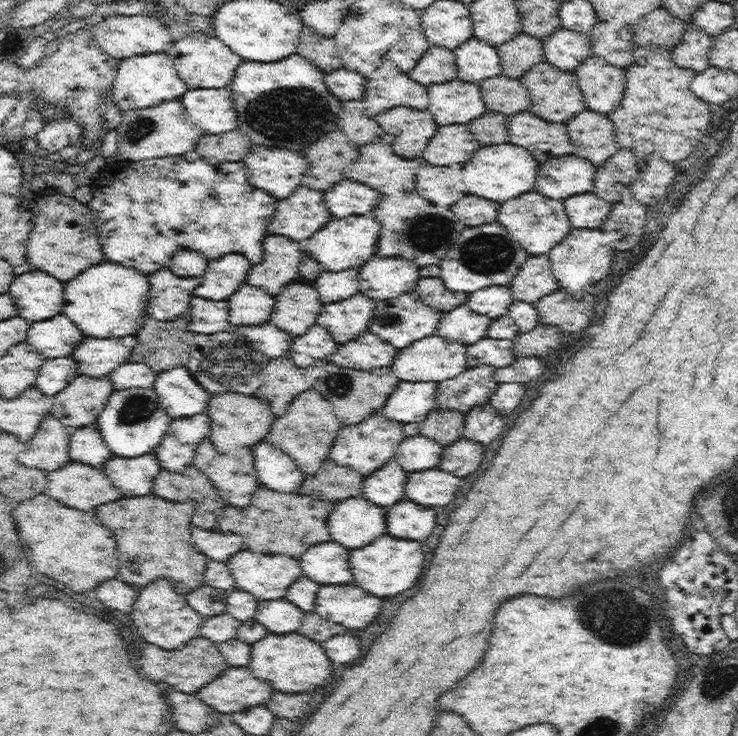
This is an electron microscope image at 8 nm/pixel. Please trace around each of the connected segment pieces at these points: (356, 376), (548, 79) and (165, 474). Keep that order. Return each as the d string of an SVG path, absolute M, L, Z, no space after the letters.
M330 362L325 363L322 368L322 374L320 374L318 382L314 384L314 390L320 392L332 404L340 424L352 426L361 423L370 415L380 413L399 382L398 376L391 368L378 368L378 370L364 372L344 368Z
M536 64L530 68L529 72L522 76L521 83L532 94L531 101L534 110L531 110L539 117L546 120L554 120L554 122L570 122L572 118L576 118L578 114L582 114L586 110L584 104L584 94L578 88L578 78L576 72L566 72L560 68L554 68L552 64Z
M161 469L160 474L154 480L151 496L168 502L186 502L186 500L190 500L188 488L190 488L188 472L176 474Z

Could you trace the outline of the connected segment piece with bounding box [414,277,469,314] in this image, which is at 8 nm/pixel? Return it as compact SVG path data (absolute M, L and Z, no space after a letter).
M441 277L421 278L414 291L426 306L435 308L442 314L454 310L461 304L467 304L469 299L468 293L448 290Z

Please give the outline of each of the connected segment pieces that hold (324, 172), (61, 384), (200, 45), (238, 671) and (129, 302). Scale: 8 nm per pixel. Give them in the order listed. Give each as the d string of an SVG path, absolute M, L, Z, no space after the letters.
M338 130L308 148L305 156L310 161L310 170L308 170L306 178L303 178L304 186L326 193L333 191L342 182L342 176L344 176L342 170L345 171L346 168L350 168L352 163L360 158L360 147L348 138L343 130Z
M72 358L48 359L40 368L35 386L44 394L56 395L79 375L76 360Z
M187 33L174 42L174 46L170 48L167 54L173 57L178 75L182 77L190 90L230 87L240 64L244 62L242 56L238 56L238 53L227 47L214 33Z
M231 667L219 680L205 686L197 695L208 707L214 709L216 712L222 713L224 716L231 716L250 708L266 707L266 704L270 702L270 698L272 698L272 694L274 694L275 691L270 684L258 680L258 678L254 678L252 672L248 670L248 667Z
M112 261L88 268L82 276L66 284L66 308L76 326L92 338L122 338L142 330L146 308L150 306L148 276L136 269L122 267Z

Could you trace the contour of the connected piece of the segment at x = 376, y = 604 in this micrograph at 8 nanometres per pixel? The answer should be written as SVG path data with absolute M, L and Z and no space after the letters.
M356 584L319 588L315 611L329 620L348 628L364 630L380 614L382 600L370 596Z

